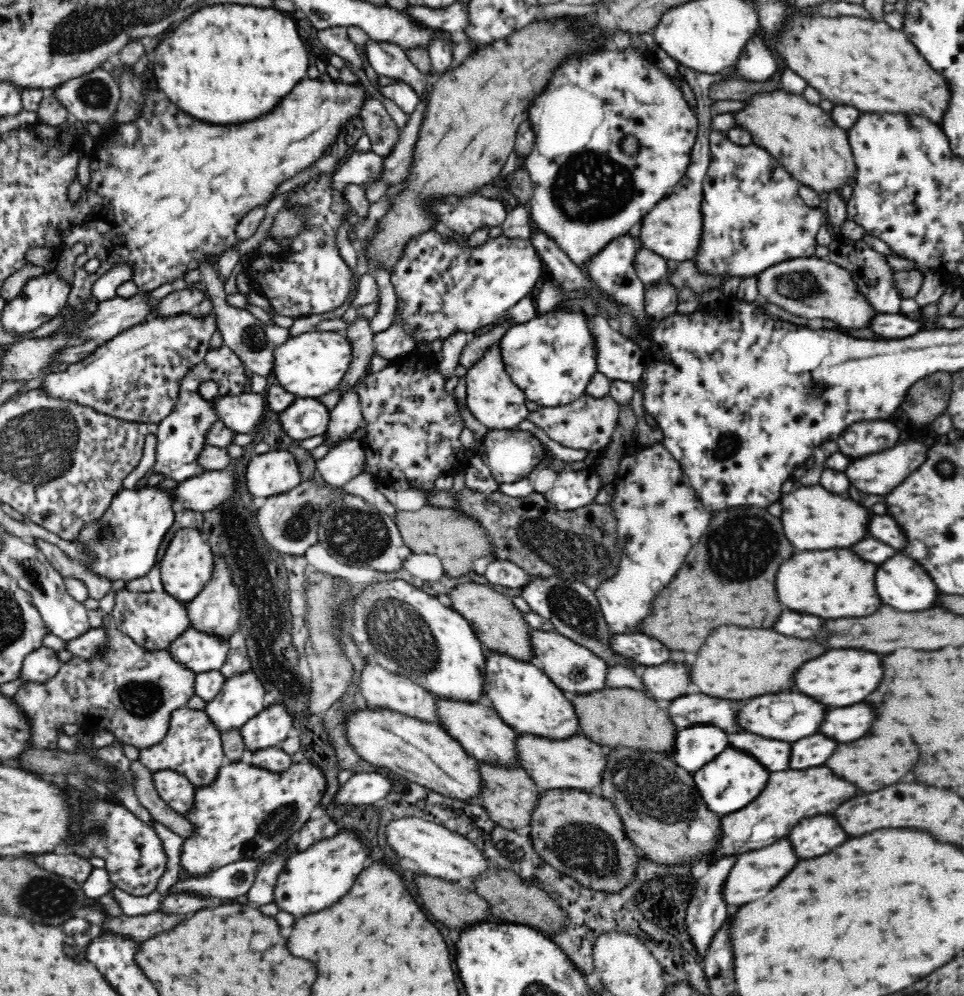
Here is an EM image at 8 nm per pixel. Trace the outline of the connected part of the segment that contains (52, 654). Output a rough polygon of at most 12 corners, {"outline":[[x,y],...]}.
{"outline":[[42,646],[25,656],[21,680],[43,683],[56,676],[62,660]]}

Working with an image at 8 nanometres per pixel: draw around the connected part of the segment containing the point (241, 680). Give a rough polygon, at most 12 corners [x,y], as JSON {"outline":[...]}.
{"outline":[[252,669],[228,677],[205,712],[224,732],[265,710]]}

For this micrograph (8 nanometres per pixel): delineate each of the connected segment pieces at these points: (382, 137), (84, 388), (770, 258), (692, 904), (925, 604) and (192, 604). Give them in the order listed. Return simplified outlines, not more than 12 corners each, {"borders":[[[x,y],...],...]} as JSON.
{"borders":[[[366,96],[359,116],[371,151],[389,155],[398,126],[380,101]],[[214,312],[151,316],[38,390],[154,428]],[[709,134],[696,269],[814,257],[823,210],[764,148]],[[736,858],[698,878],[684,925],[700,962],[728,916],[722,888]],[[910,556],[876,572],[876,592],[900,612],[928,610],[938,588]],[[228,563],[186,604],[192,627],[229,641],[241,600]]]}

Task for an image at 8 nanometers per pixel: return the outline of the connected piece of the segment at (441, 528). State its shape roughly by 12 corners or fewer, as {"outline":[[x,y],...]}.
{"outline":[[460,509],[396,510],[413,553],[438,556],[449,576],[492,555],[486,529]]}

